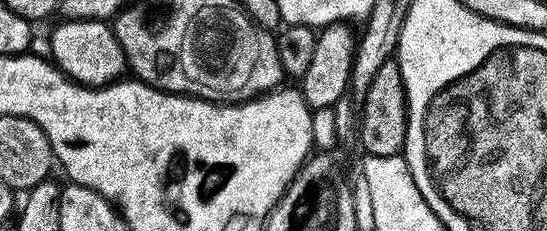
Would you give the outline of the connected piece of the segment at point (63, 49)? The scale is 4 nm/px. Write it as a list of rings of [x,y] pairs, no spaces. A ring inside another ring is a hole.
[[[63,19],[51,31],[51,55],[56,67],[82,87],[108,87],[128,70],[112,24],[101,19]]]

